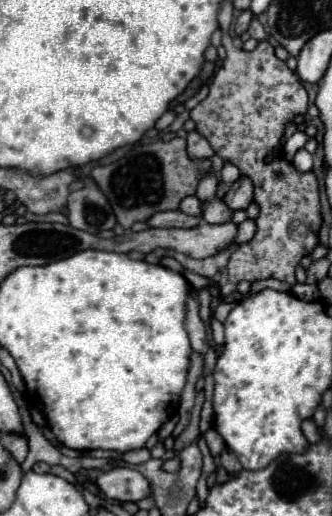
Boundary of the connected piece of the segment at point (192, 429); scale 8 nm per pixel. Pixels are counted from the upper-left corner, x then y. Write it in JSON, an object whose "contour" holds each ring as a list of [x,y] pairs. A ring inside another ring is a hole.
{"contour":[[[203,391],[197,393],[197,401],[195,401],[195,407],[191,411],[191,421],[189,425],[185,427],[185,431],[177,437],[177,443],[175,443],[175,453],[179,453],[183,447],[187,447],[191,441],[199,441],[201,433],[199,433],[199,415],[201,415],[201,407],[203,407]]]}

